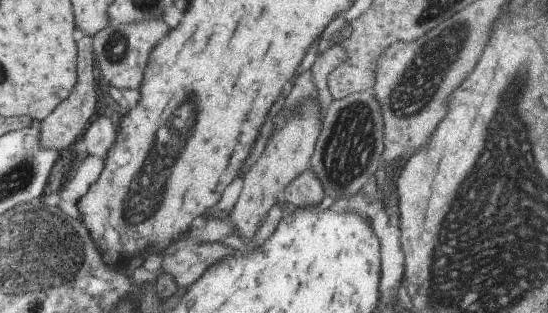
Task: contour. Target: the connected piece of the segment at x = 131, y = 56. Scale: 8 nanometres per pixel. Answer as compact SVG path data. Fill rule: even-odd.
M149 19L149 21L134 21L124 24L108 23L92 37L92 52L97 63L97 69L101 77L117 89L131 87L137 89L139 81L143 77L145 59L151 51L151 47L167 33L167 25L161 19Z

